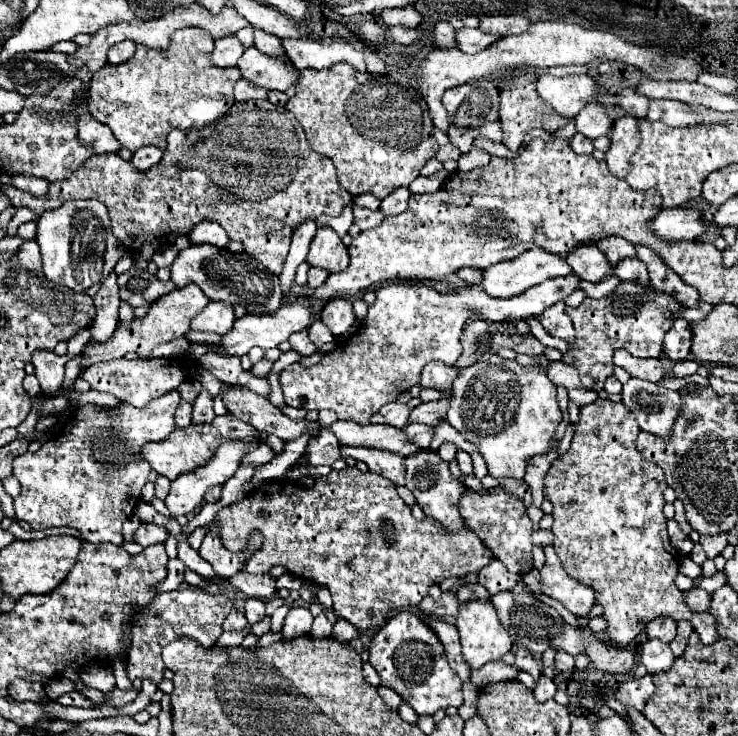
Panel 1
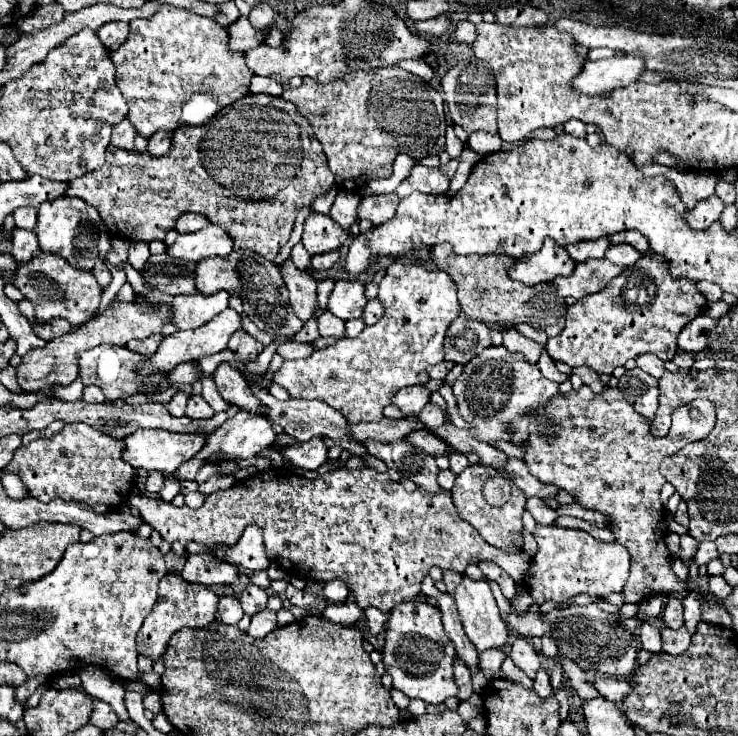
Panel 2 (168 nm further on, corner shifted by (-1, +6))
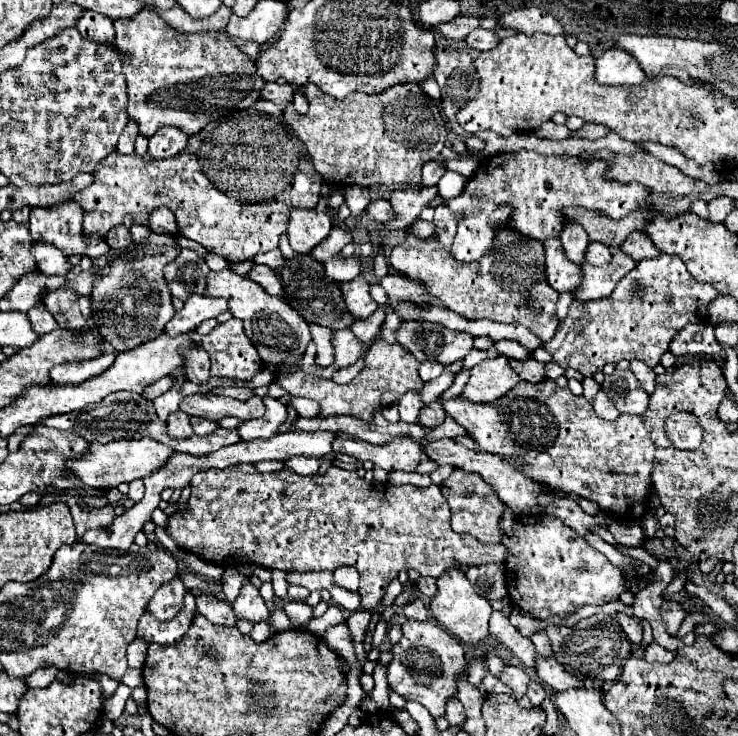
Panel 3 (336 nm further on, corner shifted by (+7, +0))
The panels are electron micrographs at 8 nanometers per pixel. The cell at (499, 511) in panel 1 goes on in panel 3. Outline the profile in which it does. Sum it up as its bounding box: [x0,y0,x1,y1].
[441,469,505,543]

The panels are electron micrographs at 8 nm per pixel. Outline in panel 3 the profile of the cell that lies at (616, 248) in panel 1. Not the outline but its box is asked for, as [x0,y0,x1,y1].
[621,231,659,261]

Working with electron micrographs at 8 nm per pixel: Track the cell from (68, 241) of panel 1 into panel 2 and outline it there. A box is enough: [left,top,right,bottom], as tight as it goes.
[37,197,113,271]

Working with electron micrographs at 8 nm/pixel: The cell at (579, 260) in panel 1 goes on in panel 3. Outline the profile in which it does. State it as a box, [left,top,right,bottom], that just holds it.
[561,219,589,263]

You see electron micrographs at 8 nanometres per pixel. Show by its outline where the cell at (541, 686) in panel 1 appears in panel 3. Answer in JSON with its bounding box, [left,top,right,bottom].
[527,681,547,707]

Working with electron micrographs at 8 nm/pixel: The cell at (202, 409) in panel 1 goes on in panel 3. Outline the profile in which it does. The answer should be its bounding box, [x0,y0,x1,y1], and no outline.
[167,411,193,439]

